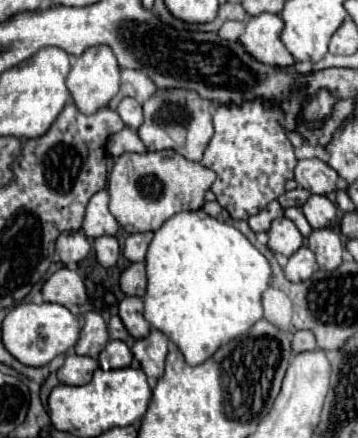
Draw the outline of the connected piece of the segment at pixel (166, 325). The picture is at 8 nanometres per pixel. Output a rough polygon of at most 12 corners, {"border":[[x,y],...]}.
{"border":[[203,209],[155,231],[143,315],[201,365],[263,319],[269,261]]}

